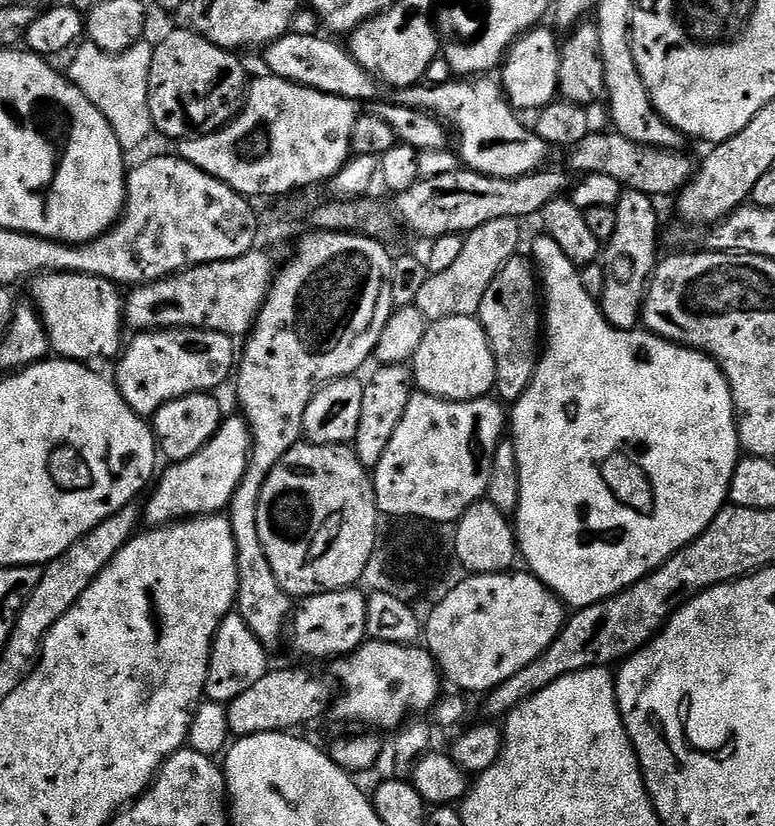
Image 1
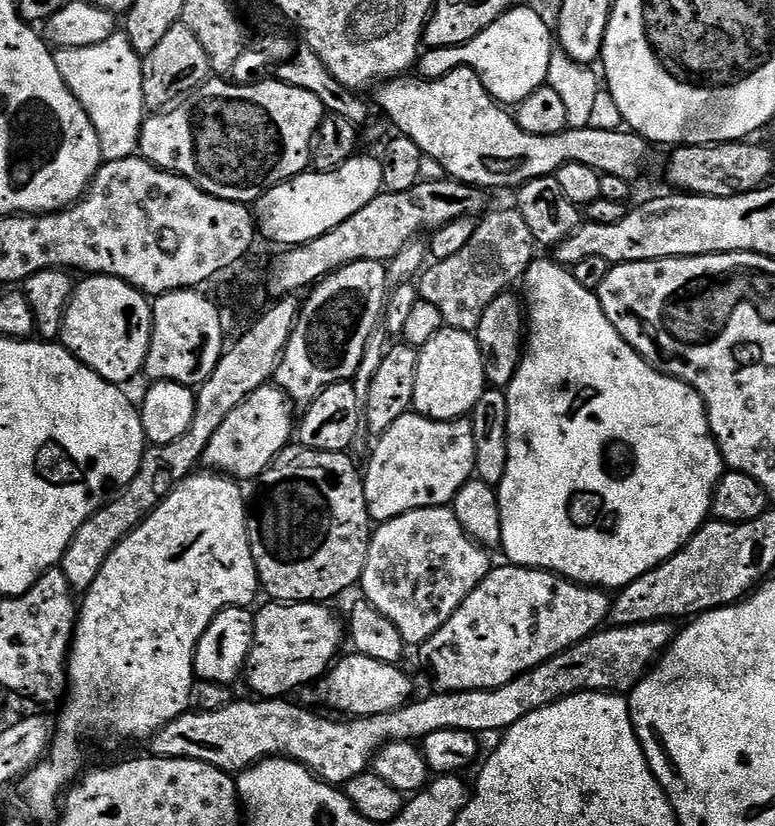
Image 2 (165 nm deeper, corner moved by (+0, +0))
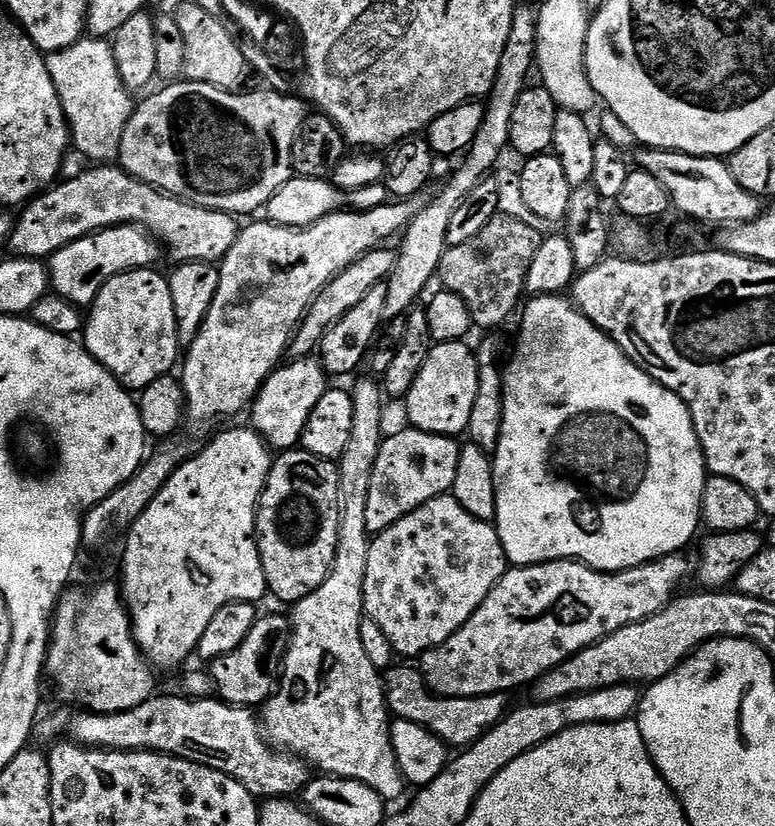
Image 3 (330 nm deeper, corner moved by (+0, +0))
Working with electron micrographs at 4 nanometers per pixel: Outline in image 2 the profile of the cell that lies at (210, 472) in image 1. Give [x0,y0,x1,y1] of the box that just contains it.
[203,386,294,482]

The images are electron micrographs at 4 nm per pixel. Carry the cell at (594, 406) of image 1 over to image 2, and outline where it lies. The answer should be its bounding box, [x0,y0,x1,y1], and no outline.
[498,258,726,590]

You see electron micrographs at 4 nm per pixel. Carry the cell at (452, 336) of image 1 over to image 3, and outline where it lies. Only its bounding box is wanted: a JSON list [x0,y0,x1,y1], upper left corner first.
[406,340,478,438]

